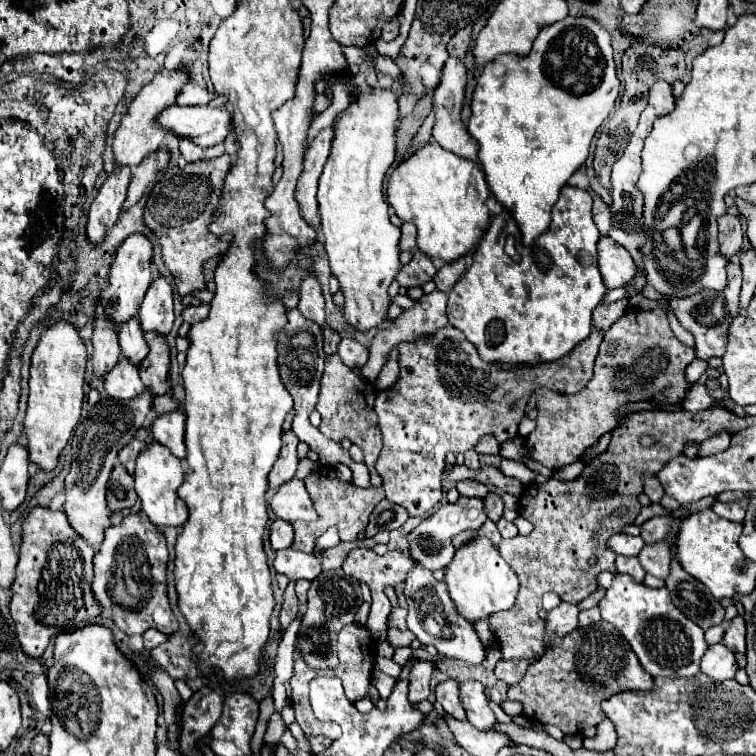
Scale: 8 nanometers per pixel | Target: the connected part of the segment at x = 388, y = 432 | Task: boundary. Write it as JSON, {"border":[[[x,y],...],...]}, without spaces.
{"border":[[[452,325],[440,329],[434,337],[420,339],[416,343],[402,343],[398,347],[400,379],[390,391],[378,393],[374,403],[374,411],[378,415],[378,427],[384,437],[384,447],[376,461],[376,471],[384,481],[382,487],[386,491],[386,499],[406,507],[412,517],[422,517],[430,513],[442,499],[442,475],[446,469],[446,455],[466,453],[468,449],[474,449],[484,435],[492,435],[500,443],[516,437],[518,423],[522,421],[528,399],[536,391],[536,387],[548,387],[558,393],[578,393],[580,389],[584,389],[584,385],[592,379],[594,359],[602,339],[604,333],[592,329],[590,337],[582,341],[568,357],[554,361],[550,365],[522,367],[516,371],[514,369],[504,371],[498,365],[484,363],[478,357],[476,347],[464,337],[464,333],[456,331]]]}

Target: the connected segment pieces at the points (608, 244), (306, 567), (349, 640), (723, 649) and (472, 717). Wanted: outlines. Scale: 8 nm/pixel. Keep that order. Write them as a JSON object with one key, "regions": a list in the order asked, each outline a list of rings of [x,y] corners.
{"regions":[[[[600,237],[598,241],[598,267],[608,289],[622,287],[636,273],[630,253],[610,237]]],[[[282,549],[276,553],[274,569],[276,573],[284,573],[290,581],[298,581],[298,579],[314,581],[322,573],[322,561],[320,557],[312,553],[302,553],[296,549]]],[[[356,623],[346,625],[338,635],[338,659],[340,665],[328,673],[336,675],[344,683],[348,701],[354,703],[360,697],[366,697],[374,663],[374,643],[370,631]]],[[[718,643],[718,645],[708,647],[706,655],[702,657],[702,673],[704,675],[708,675],[716,681],[724,681],[724,679],[732,679],[736,671],[738,671],[736,657],[726,645]]],[[[462,681],[460,683],[460,699],[466,709],[468,721],[480,729],[490,731],[496,725],[496,715],[490,709],[490,703],[484,695],[484,685],[478,681]]]]}

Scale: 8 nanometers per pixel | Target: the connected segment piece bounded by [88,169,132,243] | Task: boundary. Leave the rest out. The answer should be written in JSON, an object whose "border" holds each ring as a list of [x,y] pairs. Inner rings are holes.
{"border":[[[114,169],[98,189],[98,195],[88,211],[90,243],[100,243],[104,239],[106,229],[110,229],[118,221],[130,179],[130,169]]]}

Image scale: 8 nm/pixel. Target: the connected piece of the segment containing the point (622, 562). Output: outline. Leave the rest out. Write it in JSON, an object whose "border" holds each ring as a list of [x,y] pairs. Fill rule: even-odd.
{"border":[[[618,555],[616,557],[616,571],[618,573],[622,573],[622,575],[630,575],[630,577],[634,577],[634,581],[644,581],[644,569],[640,567],[640,563],[638,563],[638,557],[622,557],[622,555]]]}

